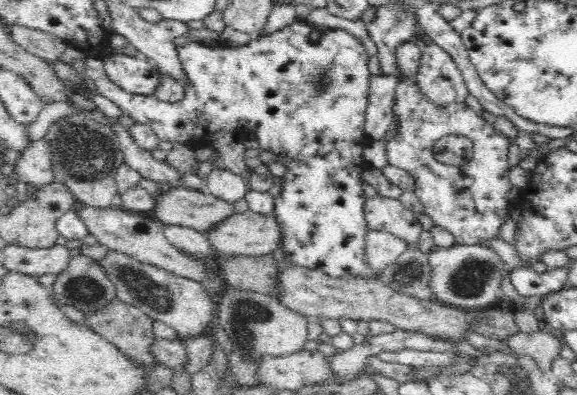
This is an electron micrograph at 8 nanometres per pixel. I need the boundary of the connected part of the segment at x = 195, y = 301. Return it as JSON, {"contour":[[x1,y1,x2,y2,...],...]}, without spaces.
{"contour":[[107,249,107,253,95,263,101,265,105,275,115,283,119,301,139,307,153,321,161,321,173,327,181,341,205,335,205,331,213,327,211,321,215,319,215,297,207,291,207,287,203,287,203,283,179,277,149,263,141,263,133,255,113,249]]}

